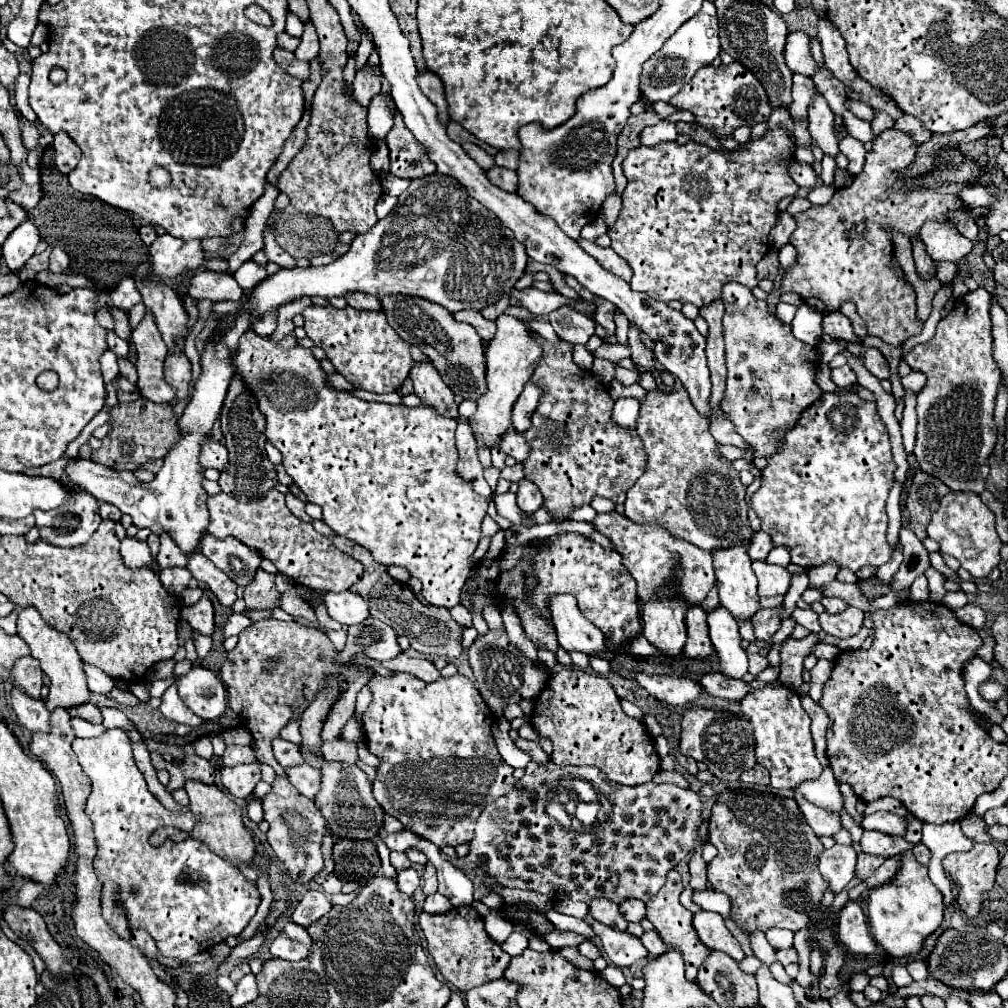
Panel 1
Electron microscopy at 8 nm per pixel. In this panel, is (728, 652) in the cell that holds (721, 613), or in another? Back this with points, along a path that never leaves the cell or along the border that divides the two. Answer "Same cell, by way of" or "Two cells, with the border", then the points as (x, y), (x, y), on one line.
Same cell, by way of (724, 633)

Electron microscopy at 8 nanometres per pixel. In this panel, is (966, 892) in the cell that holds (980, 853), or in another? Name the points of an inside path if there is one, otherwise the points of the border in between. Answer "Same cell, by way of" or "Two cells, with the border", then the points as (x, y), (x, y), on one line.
Same cell, by way of (965, 869)

